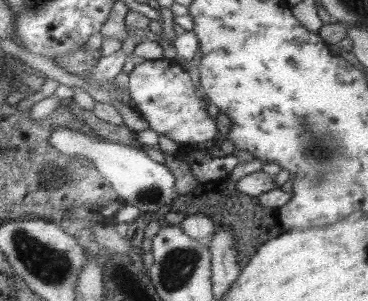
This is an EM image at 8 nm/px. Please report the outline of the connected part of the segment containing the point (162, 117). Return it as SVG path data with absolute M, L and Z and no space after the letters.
M158 59L135 64L128 76L127 91L131 108L142 120L148 122L150 130L164 134L179 146L203 144L218 134L215 121L206 115L204 103L196 97L195 87L186 70L181 69L175 59Z

